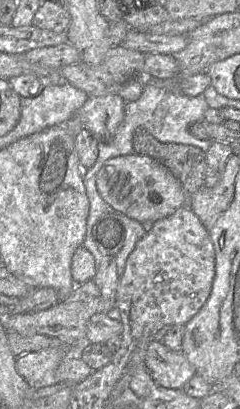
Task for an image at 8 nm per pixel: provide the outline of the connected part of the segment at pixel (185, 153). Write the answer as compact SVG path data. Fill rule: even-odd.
M138 127L133 133L136 154L149 156L165 167L182 184L187 195L204 186L206 177L206 153L193 145L162 143L145 128Z

